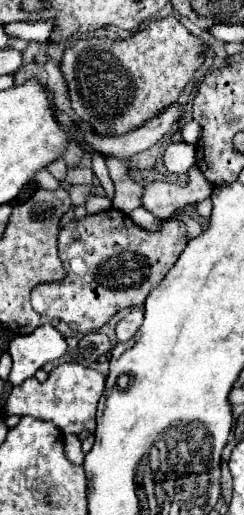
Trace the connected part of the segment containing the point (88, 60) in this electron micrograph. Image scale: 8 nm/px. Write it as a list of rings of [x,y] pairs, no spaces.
[[[166,16],[160,20],[152,20],[144,30],[124,40],[90,38],[70,42],[70,46],[64,50],[60,70],[68,84],[72,110],[78,116],[78,120],[90,124],[90,128],[98,136],[122,136],[144,126],[148,120],[152,120],[170,104],[174,104],[184,86],[192,80],[194,72],[204,64],[206,52],[206,42],[190,34],[176,16]]]

